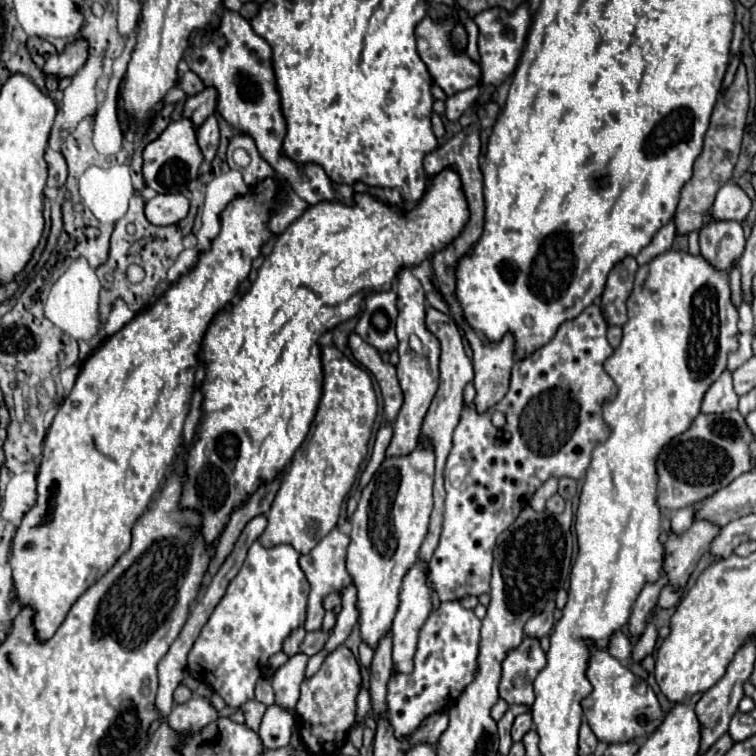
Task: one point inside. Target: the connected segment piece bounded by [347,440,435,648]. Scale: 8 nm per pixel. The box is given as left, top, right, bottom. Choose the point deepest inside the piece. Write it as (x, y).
(387, 529)

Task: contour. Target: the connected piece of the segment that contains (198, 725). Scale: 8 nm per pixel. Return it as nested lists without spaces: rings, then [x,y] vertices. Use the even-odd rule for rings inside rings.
[[[193,696],[189,702],[173,706],[167,716],[167,724],[177,732],[199,732],[213,720],[217,720],[217,712],[209,700],[201,696]]]

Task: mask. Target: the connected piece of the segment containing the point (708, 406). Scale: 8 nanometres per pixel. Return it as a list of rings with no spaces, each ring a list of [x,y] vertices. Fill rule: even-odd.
[[[725,370],[723,376],[719,376],[719,380],[715,380],[715,384],[711,384],[711,388],[705,392],[701,412],[729,412],[737,408],[737,400],[739,396],[731,384],[731,372]]]

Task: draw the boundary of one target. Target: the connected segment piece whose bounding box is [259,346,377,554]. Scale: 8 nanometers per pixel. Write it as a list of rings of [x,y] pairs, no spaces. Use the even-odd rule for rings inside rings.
[[[335,346],[323,348],[323,396],[308,436],[285,470],[281,488],[269,510],[269,524],[259,536],[265,548],[291,544],[299,554],[311,552],[339,520],[341,504],[355,484],[359,466],[367,454],[373,422],[377,418],[377,396],[365,368],[353,364]]]

